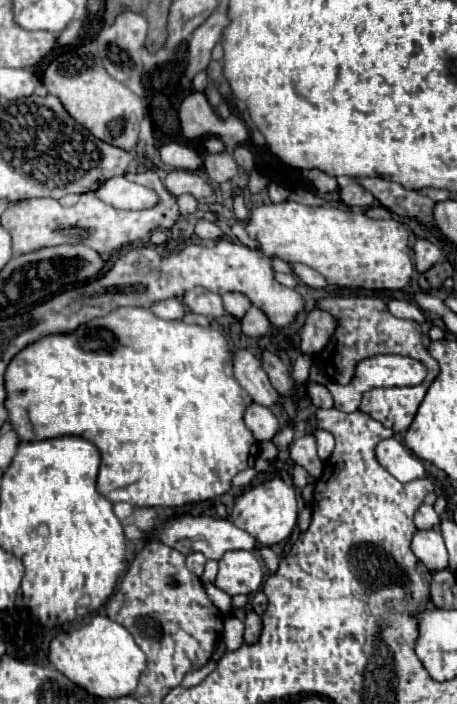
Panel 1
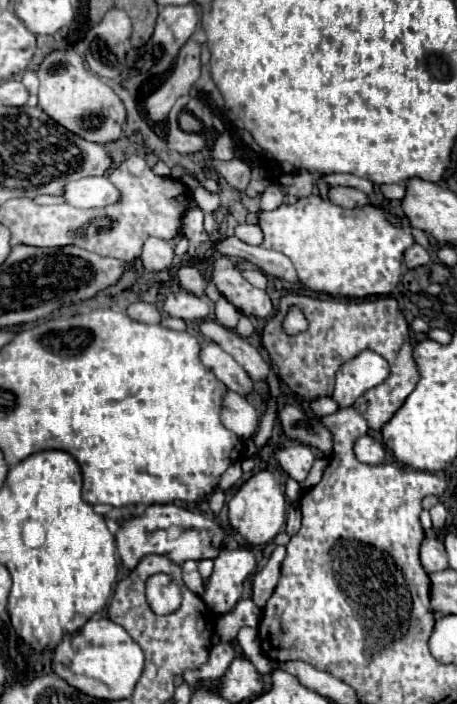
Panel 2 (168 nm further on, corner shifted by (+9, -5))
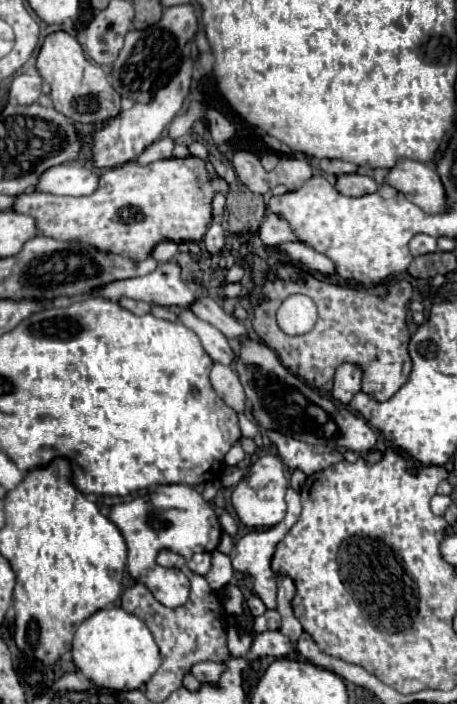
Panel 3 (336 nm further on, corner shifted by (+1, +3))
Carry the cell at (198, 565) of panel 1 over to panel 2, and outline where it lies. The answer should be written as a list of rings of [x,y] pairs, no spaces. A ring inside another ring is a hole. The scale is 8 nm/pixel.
[[[189,560],[181,568],[183,568],[183,582],[185,582],[185,586],[191,592],[195,592],[197,596],[201,596],[203,594],[203,578],[201,578],[201,574],[197,570],[197,562]]]

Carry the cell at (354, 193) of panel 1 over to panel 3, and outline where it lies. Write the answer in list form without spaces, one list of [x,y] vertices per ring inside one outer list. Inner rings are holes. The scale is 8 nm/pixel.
[[[355,172],[355,174],[339,176],[335,188],[345,196],[363,196],[363,194],[375,192],[379,186],[371,176],[363,176],[363,174]]]

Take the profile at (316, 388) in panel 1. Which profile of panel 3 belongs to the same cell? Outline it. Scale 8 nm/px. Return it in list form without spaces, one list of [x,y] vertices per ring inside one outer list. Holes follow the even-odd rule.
[[[341,364],[335,372],[333,398],[341,404],[349,404],[351,398],[361,390],[361,370],[355,364]]]

